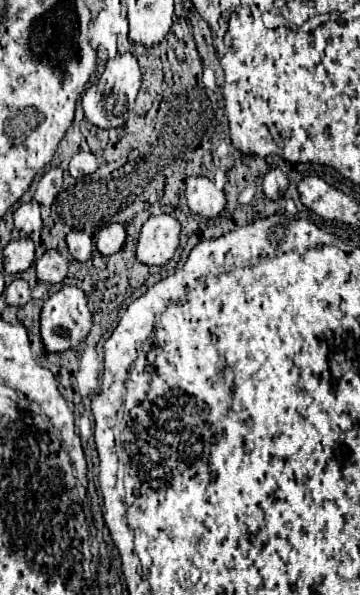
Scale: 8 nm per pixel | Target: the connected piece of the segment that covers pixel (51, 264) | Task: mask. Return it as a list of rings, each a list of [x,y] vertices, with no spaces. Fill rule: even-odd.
[[[50,249],[36,261],[36,273],[44,283],[60,283],[68,273],[68,259],[60,251]]]

